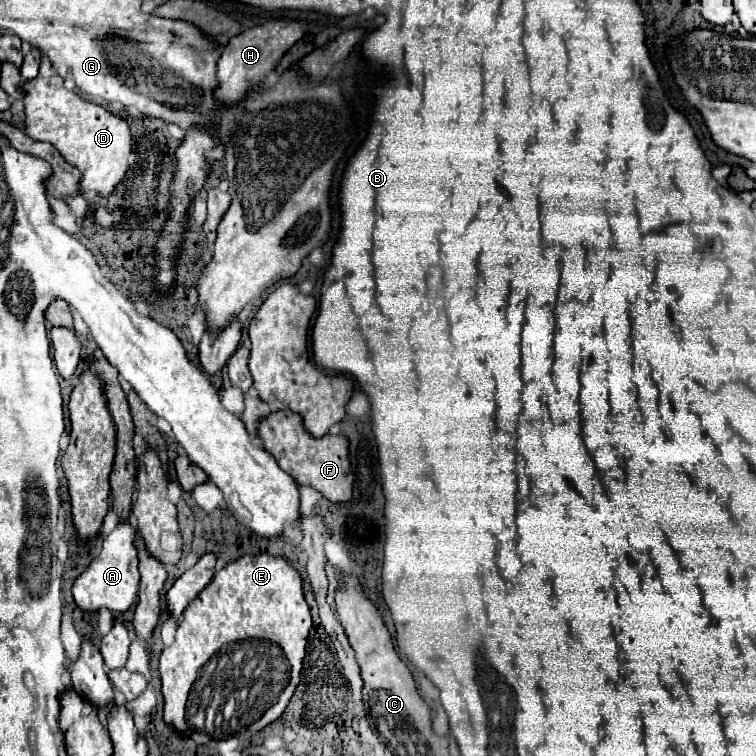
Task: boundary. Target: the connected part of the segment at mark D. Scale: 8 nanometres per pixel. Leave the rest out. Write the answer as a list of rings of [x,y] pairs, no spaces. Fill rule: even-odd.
[[[54,74],[50,78],[36,76],[26,82],[26,134],[32,140],[50,142],[66,162],[78,166],[82,172],[82,190],[100,192],[110,196],[118,182],[124,180],[130,170],[128,156],[132,152],[132,136],[126,120],[110,114],[98,104],[82,100],[76,92],[68,92],[62,76]]]

